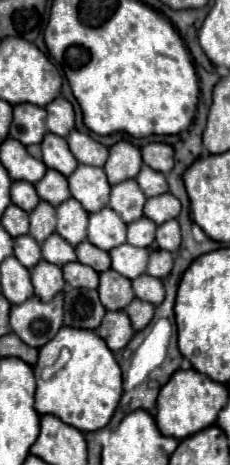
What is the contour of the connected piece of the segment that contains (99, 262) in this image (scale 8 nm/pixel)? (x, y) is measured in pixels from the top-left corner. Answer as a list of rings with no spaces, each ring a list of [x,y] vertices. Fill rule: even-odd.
[[[82,242],[80,246],[76,246],[76,256],[78,256],[78,262],[94,268],[96,272],[104,272],[104,270],[110,268],[110,256],[108,256],[108,252],[96,248],[90,242]]]

